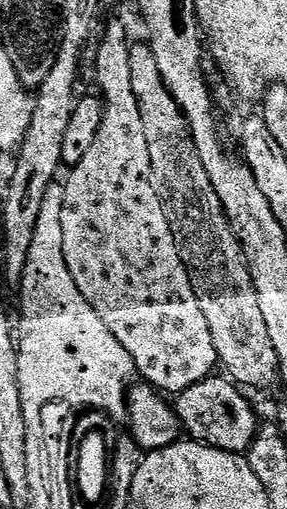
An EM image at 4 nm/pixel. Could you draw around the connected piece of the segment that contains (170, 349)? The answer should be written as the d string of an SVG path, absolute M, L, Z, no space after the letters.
M120 22L110 23L104 39L100 42L100 47L96 50L96 78L100 81L101 91L99 90L99 93L102 95L103 118L94 144L90 144L90 150L86 152L86 156L82 157L81 162L71 167L69 174L72 175L69 176L68 183L64 186L64 203L60 206L60 216L58 216L58 222L62 226L62 238L58 248L64 254L70 276L74 276L74 284L78 284L78 292L82 292L82 296L86 296L86 300L94 308L94 312L98 312L98 316L102 316L106 328L110 328L110 332L114 332L118 344L122 344L122 348L126 348L128 355L133 358L136 365L135 373L140 378L144 377L141 379L157 391L169 390L172 396L179 396L183 390L188 390L194 384L203 382L205 378L209 377L215 371L212 369L217 369L218 359L214 348L214 336L210 336L210 324L206 324L206 316L202 316L198 296L190 284L190 276L187 275L180 250L176 246L176 235L172 233L164 204L151 186L150 144L146 144L146 128L142 128L142 112L138 108L138 100L134 96L134 84L130 84L131 51L132 46L130 41L128 42L127 28Z

